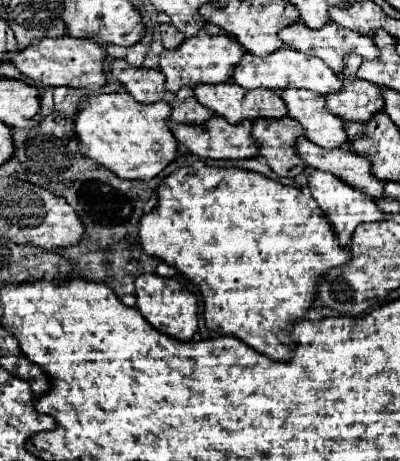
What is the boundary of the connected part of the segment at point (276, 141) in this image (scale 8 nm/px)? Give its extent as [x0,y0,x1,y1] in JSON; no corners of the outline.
[253,118,305,178]

